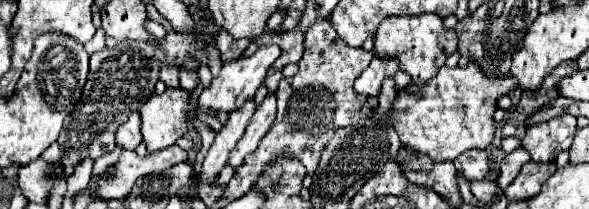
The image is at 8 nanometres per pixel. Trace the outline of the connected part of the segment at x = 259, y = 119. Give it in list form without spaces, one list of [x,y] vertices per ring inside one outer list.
[[[268,94],[266,100],[260,104],[260,108],[254,112],[254,116],[250,118],[244,136],[238,140],[236,148],[230,152],[226,166],[230,168],[238,168],[242,164],[242,160],[254,152],[260,144],[260,140],[266,136],[266,132],[270,130],[272,122],[276,118],[276,94]]]

